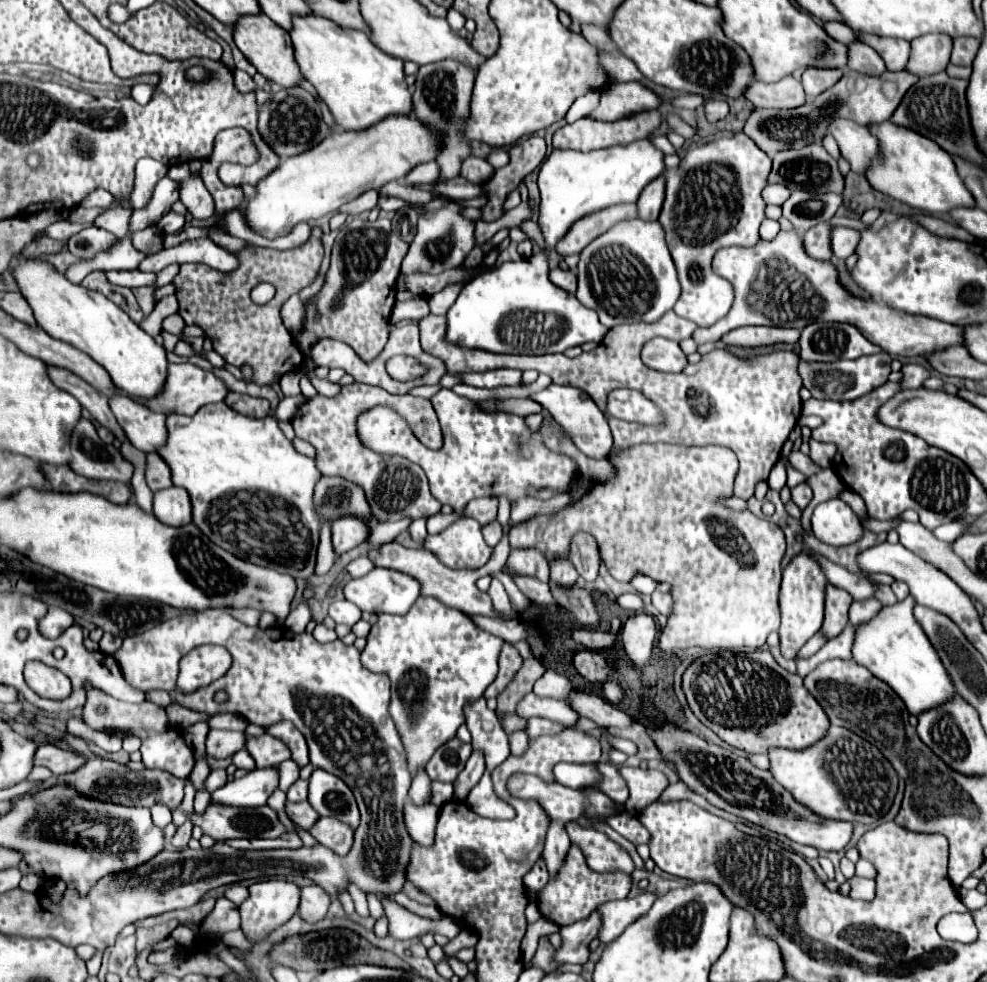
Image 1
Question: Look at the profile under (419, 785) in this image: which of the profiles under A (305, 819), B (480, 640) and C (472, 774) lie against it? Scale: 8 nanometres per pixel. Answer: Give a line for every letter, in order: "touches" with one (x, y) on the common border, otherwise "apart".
A: apart
B: touches (417, 770)
C: apart

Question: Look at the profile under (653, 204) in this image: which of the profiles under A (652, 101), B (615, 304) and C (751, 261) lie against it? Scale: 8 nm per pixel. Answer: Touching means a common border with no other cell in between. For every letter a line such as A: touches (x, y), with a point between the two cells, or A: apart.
A: apart
B: touches (646, 220)
C: apart

